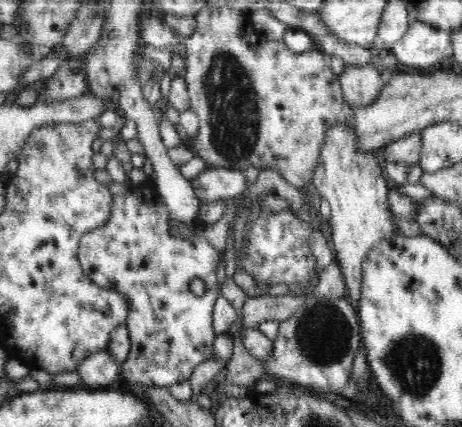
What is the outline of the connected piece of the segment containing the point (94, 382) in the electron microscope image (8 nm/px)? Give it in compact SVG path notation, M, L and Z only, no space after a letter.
M108 349L85 358L77 370L80 373L81 384L87 388L109 389L121 379L121 367L115 363Z

